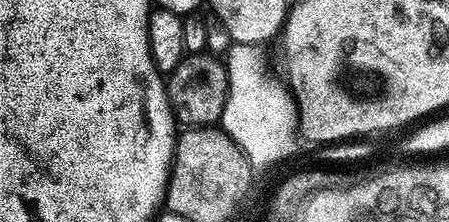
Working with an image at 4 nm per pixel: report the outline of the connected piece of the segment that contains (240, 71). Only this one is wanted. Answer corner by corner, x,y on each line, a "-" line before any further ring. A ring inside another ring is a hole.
234,42
225,55
228,71
228,97
224,104
220,126
234,143
240,147
254,170
267,169
291,156
299,142
300,116
292,90
273,73
265,69
266,57
260,46

